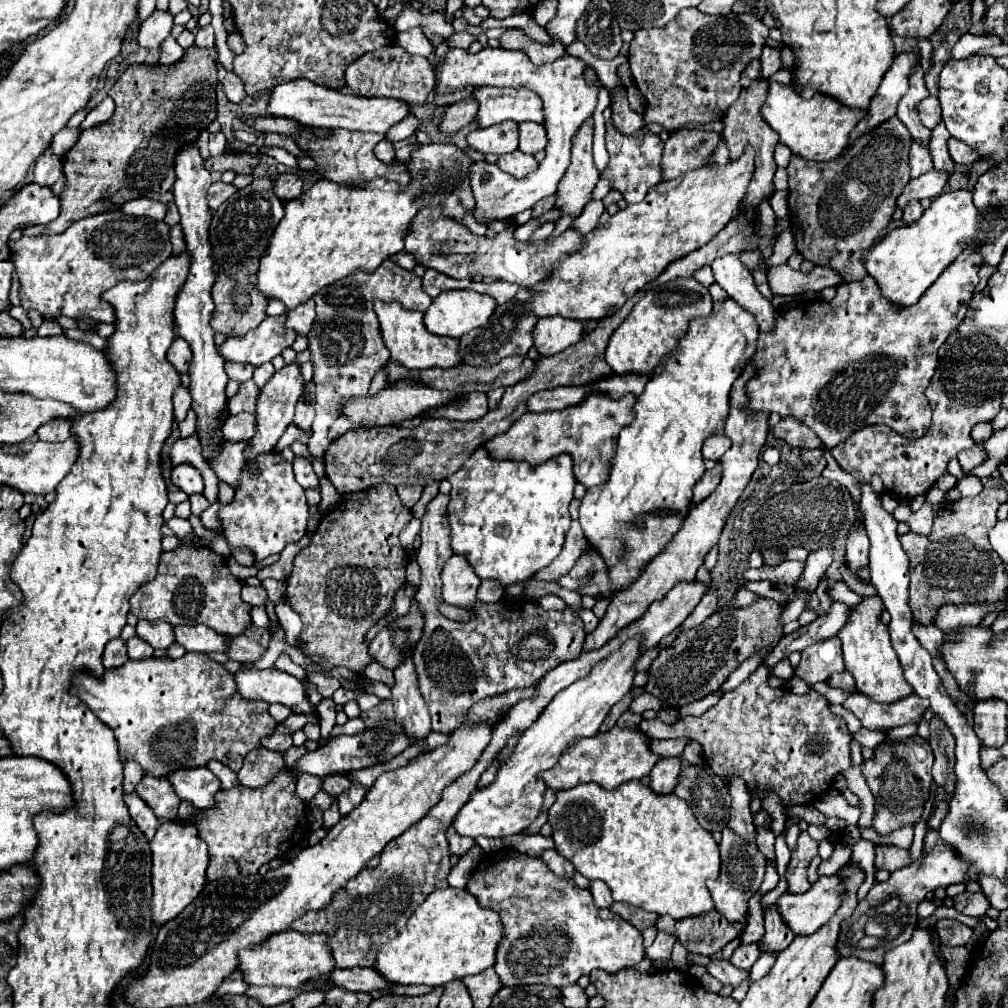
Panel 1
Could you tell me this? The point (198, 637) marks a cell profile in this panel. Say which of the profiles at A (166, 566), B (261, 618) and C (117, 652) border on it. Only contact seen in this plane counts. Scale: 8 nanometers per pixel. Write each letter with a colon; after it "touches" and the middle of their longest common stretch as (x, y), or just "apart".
A: touches (205, 625)
B: apart
C: apart

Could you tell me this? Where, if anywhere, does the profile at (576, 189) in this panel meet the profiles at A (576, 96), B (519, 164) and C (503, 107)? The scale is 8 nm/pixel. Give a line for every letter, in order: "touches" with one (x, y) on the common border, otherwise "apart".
A: touches (570, 153)
B: apart
C: apart

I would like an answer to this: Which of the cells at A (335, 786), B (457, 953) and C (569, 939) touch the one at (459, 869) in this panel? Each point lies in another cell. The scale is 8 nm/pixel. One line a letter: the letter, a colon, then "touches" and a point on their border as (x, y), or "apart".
A: apart
B: touches (455, 887)
C: touches (473, 869)

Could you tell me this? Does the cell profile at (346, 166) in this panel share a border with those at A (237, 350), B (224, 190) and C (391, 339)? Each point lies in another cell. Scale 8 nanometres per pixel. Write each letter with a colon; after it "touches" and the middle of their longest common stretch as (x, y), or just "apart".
A: apart
B: apart
C: apart

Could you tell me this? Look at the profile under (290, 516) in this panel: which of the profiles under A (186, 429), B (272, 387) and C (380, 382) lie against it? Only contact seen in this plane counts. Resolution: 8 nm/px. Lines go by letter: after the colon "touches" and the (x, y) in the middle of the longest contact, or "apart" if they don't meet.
A: apart
B: touches (255, 461)
C: apart

